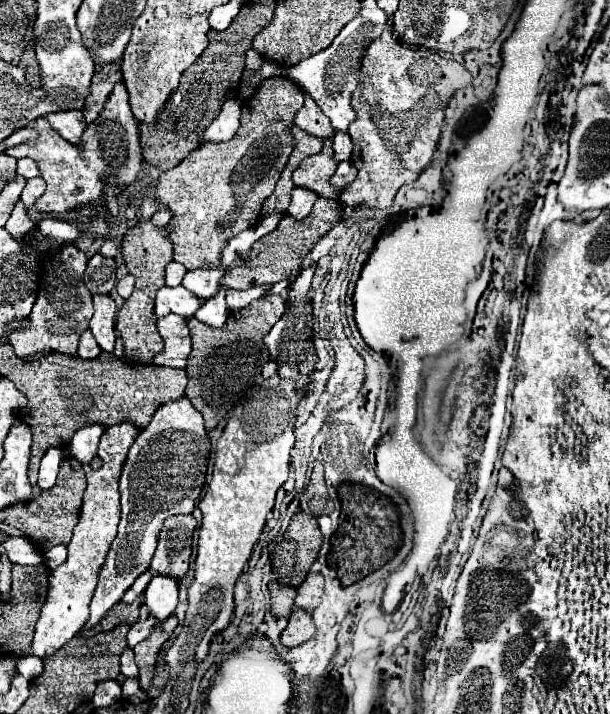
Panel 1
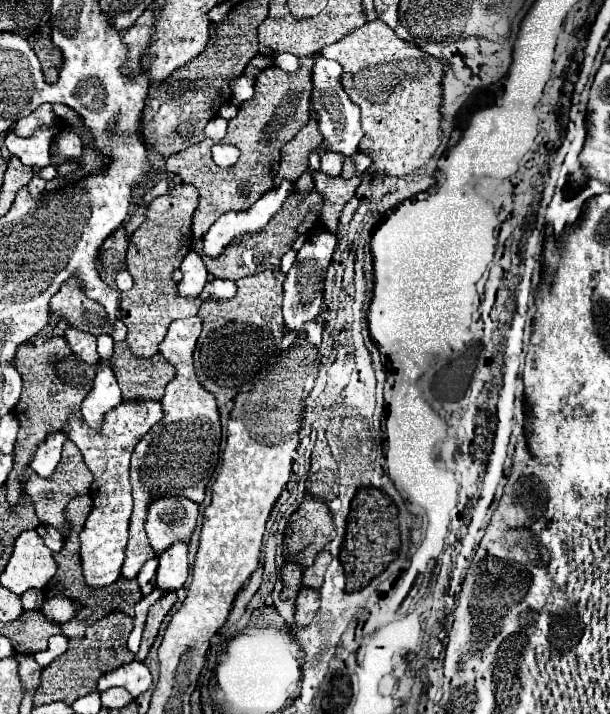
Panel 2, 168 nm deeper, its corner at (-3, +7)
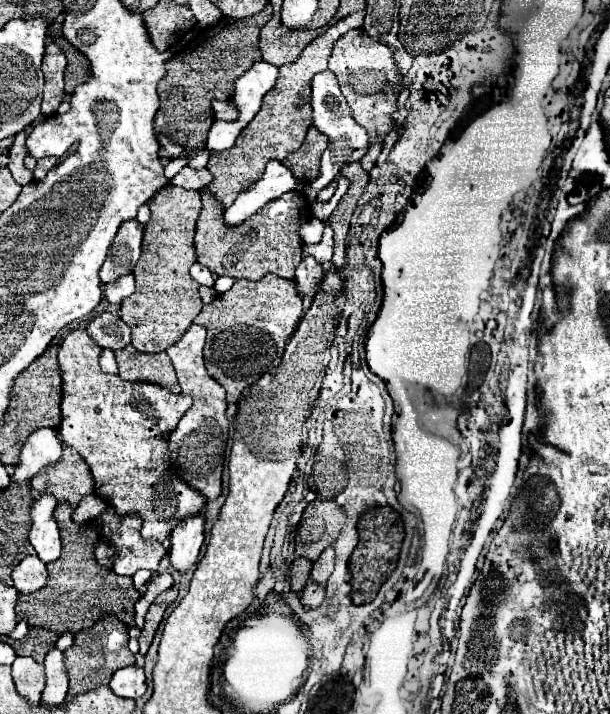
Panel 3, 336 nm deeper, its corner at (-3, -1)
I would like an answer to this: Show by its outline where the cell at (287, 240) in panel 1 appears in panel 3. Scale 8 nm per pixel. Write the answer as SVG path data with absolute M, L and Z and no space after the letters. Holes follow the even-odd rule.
M202 188L200 196L202 210L194 238L200 264L204 264L216 276L260 280L266 274L276 274L280 278L292 280L294 270L302 260L302 240L298 228L312 216L310 204L302 192L286 192L238 226L224 224L224 206L212 196L212 192L208 192L208 188Z

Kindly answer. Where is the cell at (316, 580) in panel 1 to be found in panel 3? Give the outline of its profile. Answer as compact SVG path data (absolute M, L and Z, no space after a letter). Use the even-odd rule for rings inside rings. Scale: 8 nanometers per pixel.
M326 548L320 554L320 558L314 562L314 568L312 568L310 578L314 582L318 582L318 584L324 584L330 578L332 570L334 570L334 548Z

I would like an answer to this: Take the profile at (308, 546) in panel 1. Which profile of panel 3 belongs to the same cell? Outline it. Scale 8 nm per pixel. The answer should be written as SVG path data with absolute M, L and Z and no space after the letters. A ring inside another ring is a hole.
M334 500L310 502L296 528L296 556L318 560L322 550L336 542L344 522L346 512Z

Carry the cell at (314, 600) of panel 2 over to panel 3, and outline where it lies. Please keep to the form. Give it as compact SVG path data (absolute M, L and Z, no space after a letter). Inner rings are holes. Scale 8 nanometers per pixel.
M310 580L310 582L306 584L306 588L302 590L302 594L300 594L300 600L302 600L302 604L306 604L308 608L320 606L322 600L324 600L324 586Z

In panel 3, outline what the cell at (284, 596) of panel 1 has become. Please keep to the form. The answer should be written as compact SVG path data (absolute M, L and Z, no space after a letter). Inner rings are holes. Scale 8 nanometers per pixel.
M296 558L294 560L294 564L292 564L292 578L290 578L292 590L300 592L306 586L306 582L310 578L310 570L312 570L312 560L308 560L308 558Z

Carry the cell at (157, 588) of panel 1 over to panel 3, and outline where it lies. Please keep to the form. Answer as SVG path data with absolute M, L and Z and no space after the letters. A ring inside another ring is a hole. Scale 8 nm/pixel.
M204 512L186 516L172 530L172 546L168 550L172 566L178 572L186 572L198 558L204 544Z

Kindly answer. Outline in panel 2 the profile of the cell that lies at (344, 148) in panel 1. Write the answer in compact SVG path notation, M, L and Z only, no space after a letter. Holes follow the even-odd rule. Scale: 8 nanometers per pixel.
M324 152L320 170L330 174L330 176L338 176L342 170L342 162L344 162L344 158L340 156L340 152Z

